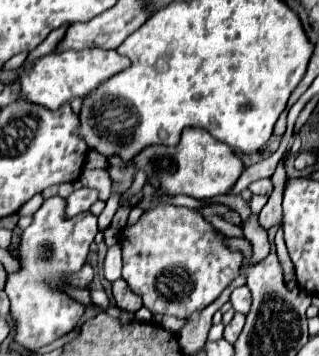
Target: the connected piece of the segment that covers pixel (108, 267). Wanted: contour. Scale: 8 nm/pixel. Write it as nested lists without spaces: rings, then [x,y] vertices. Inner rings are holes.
[[[118,244],[110,246],[106,252],[106,260],[104,260],[104,278],[108,282],[114,282],[120,278],[122,272],[122,252],[118,250]]]

